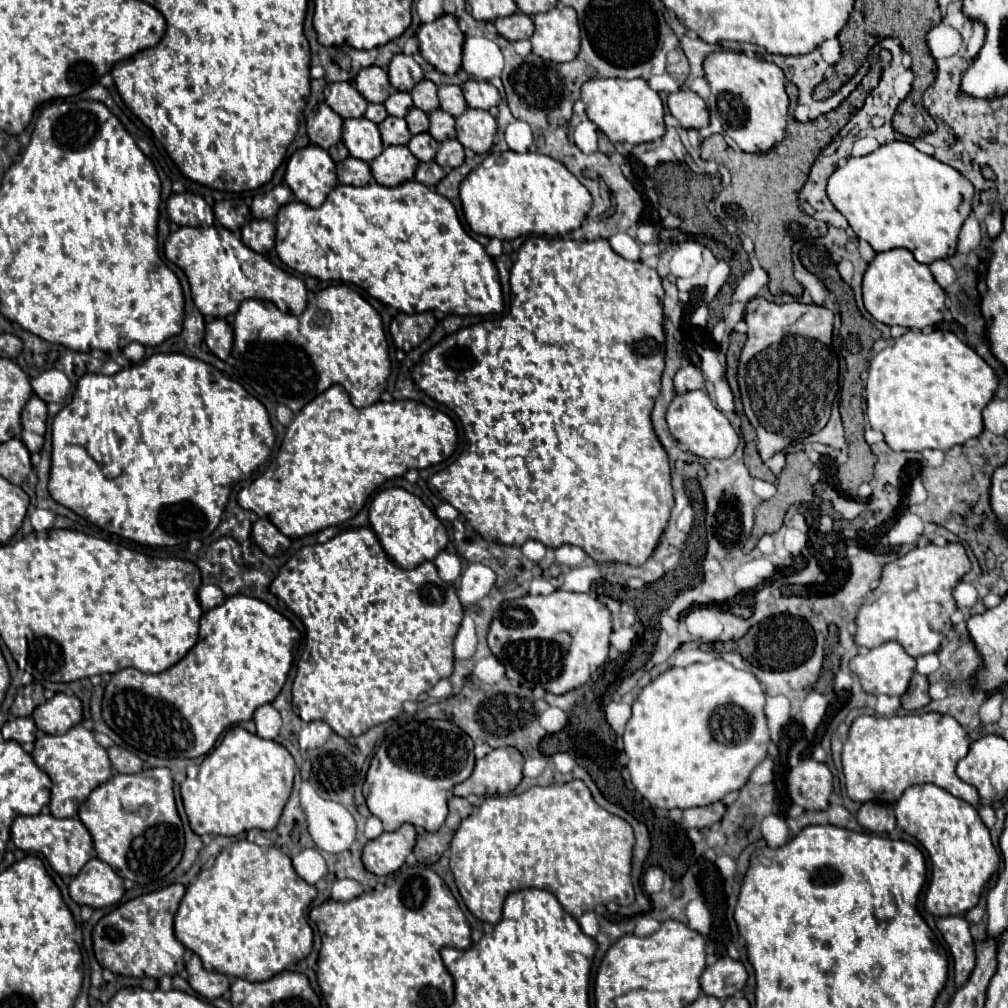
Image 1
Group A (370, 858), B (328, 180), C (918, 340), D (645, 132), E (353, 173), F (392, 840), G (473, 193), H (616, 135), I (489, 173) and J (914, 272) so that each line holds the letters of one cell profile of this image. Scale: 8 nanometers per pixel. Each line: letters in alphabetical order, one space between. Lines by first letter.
A F
B
C
D H
E
G I
J

